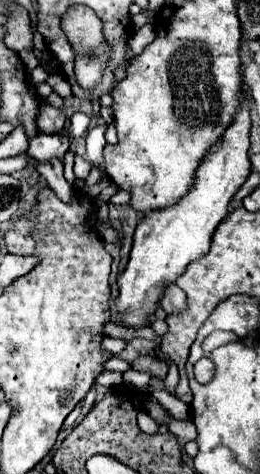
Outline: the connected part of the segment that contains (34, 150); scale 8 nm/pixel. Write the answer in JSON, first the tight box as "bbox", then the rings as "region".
{"bbox":[29,132,69,160],"region":[[[39,132],[29,140],[29,156],[35,160],[51,160],[51,158],[63,158],[69,150],[69,136],[67,134],[45,134]]]}

